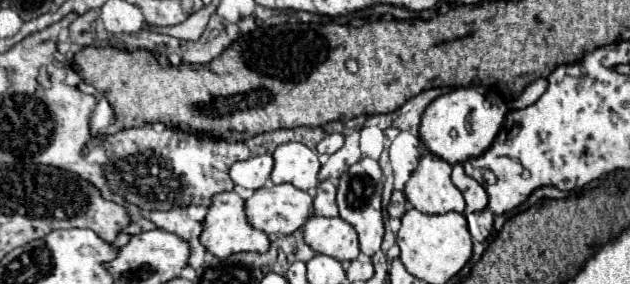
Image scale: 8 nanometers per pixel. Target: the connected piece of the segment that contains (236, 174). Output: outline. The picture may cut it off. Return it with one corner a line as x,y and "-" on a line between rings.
258,155
258,157
250,157
246,161
238,161
230,167
230,177
236,185
256,191
262,189
266,185
266,181
270,179
274,167
274,159
272,155

